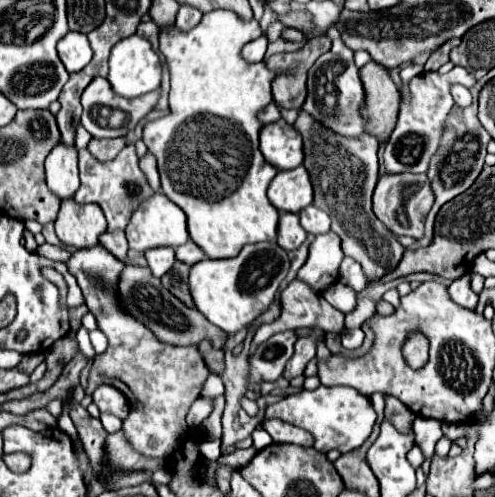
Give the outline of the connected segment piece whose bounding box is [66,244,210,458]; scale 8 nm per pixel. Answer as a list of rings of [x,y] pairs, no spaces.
[[[92,246],[76,250],[66,262],[70,272],[76,276],[78,286],[84,294],[84,304],[96,316],[98,328],[108,338],[108,348],[104,354],[94,358],[88,374],[88,390],[102,384],[118,388],[130,402],[130,416],[124,420],[126,442],[138,450],[142,456],[166,458],[170,456],[186,436],[186,414],[192,402],[200,396],[202,384],[210,370],[206,368],[198,348],[182,348],[160,342],[146,326],[138,324],[122,310],[118,296],[118,278],[124,270],[124,262],[114,258],[104,246]]]

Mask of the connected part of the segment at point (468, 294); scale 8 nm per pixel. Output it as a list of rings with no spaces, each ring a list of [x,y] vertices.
[[[468,274],[462,276],[462,278],[456,278],[456,280],[448,286],[448,294],[450,294],[450,300],[452,300],[452,302],[456,302],[458,306],[464,306],[464,308],[468,308],[468,310],[474,310],[476,304],[478,304],[478,294],[472,292]]]

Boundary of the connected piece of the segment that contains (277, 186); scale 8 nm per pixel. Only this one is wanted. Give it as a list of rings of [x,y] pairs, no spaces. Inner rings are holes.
[[[304,166],[278,172],[268,186],[268,200],[280,212],[300,212],[312,204],[312,184]]]

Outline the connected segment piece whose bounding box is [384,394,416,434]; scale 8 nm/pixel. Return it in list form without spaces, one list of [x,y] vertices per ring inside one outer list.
[[[384,394],[384,400],[386,400],[386,408],[384,408],[384,414],[386,414],[386,420],[390,420],[394,424],[394,428],[398,428],[400,432],[410,432],[412,428],[412,422],[414,422],[414,414],[394,396],[386,396]]]

